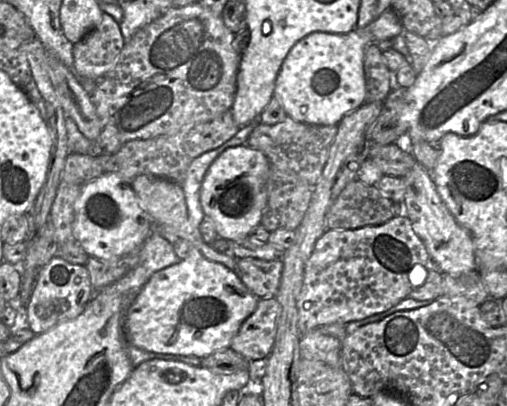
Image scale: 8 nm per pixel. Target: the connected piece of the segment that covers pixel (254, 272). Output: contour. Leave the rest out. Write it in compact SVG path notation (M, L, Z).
M256 258L237 259L236 273L256 297L275 297L280 286L283 263Z

